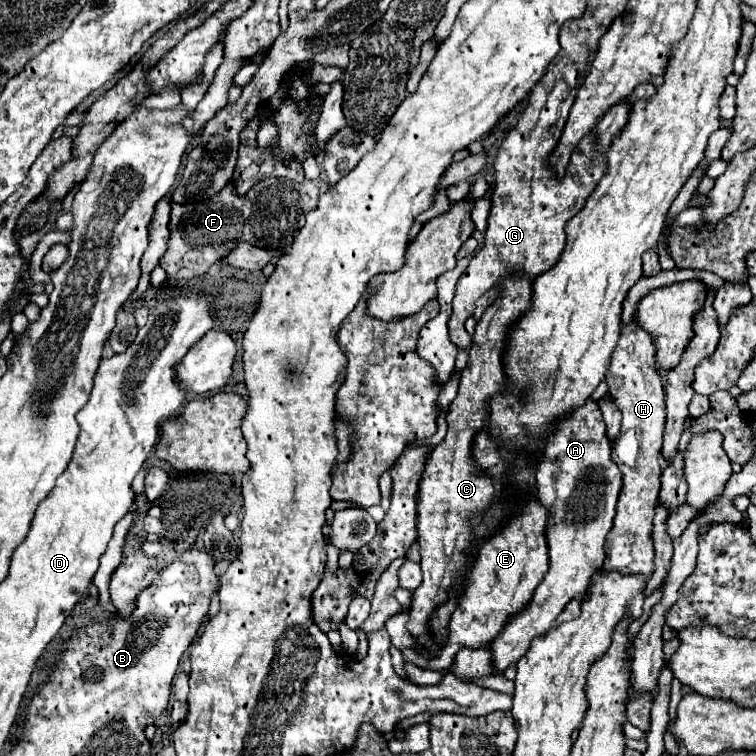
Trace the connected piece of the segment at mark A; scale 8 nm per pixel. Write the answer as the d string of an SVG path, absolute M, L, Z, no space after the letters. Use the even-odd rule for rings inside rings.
M588 400L582 408L560 420L556 432L548 436L546 456L538 466L538 500L550 512L546 522L546 542L550 568L544 580L538 584L532 602L514 616L492 642L494 648L494 674L518 662L530 648L532 640L554 626L556 616L564 606L584 596L592 574L602 566L606 552L604 542L614 522L616 500L622 488L622 476L618 466L610 458L610 440L606 436L606 424L598 402Z

